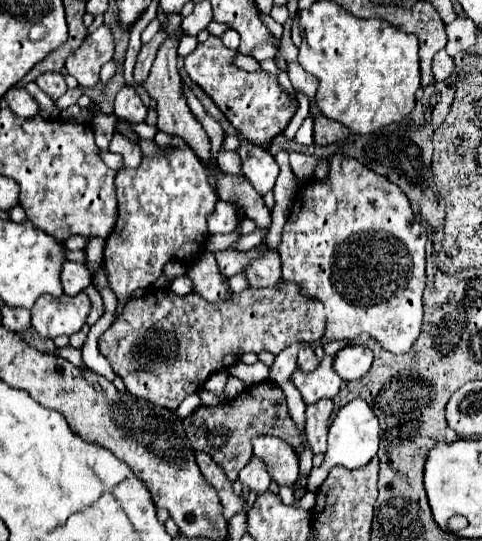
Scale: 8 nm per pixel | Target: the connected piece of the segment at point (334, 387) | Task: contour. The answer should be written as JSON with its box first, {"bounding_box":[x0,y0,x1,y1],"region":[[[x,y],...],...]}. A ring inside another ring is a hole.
{"bounding_box":[292,357,341,405],"region":[[[325,357],[319,367],[311,373],[296,369],[292,375],[293,384],[301,391],[305,405],[313,405],[319,399],[333,399],[341,389],[341,379],[331,367],[333,357]]]}

